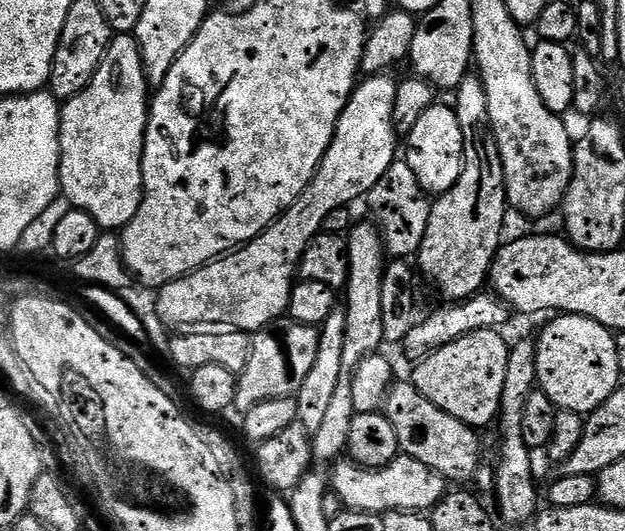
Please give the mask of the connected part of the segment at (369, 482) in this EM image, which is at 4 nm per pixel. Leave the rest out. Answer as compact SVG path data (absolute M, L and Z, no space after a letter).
M399 455L393 463L383 469L363 469L361 465L355 465L349 459L335 464L332 469L332 489L338 494L343 506L355 513L421 513L433 509L446 496L448 482L445 477L432 471L432 467L411 457Z

